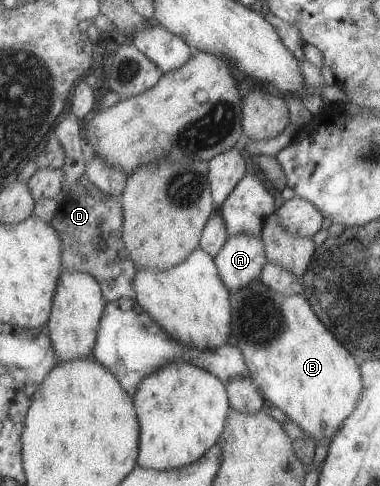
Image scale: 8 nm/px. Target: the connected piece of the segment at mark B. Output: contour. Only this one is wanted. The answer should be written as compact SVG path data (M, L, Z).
M260 279L230 294L232 334L238 339L237 347L241 350L255 387L268 405L285 413L316 444L319 440L330 444L343 422L355 411L363 391L357 358L345 350L333 332L323 325L303 296L280 294Z

